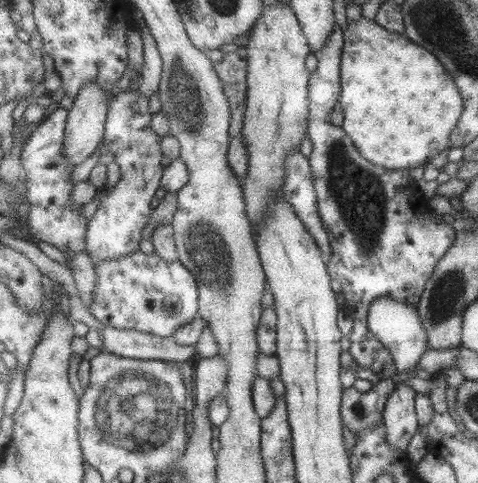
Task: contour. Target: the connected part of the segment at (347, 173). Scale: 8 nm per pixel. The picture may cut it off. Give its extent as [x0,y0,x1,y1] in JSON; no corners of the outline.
[307,23,456,380]

